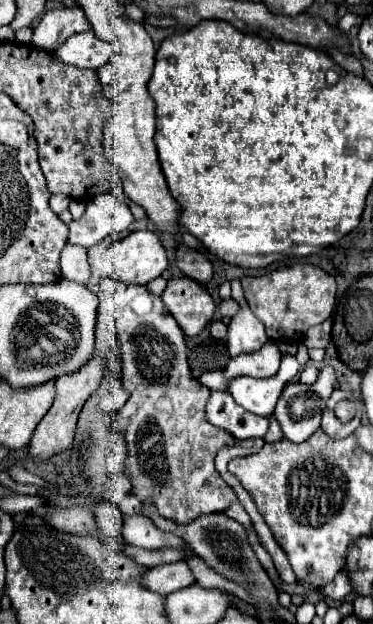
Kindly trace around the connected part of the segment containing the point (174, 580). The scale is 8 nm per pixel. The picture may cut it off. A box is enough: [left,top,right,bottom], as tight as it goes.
[143,561,195,595]

